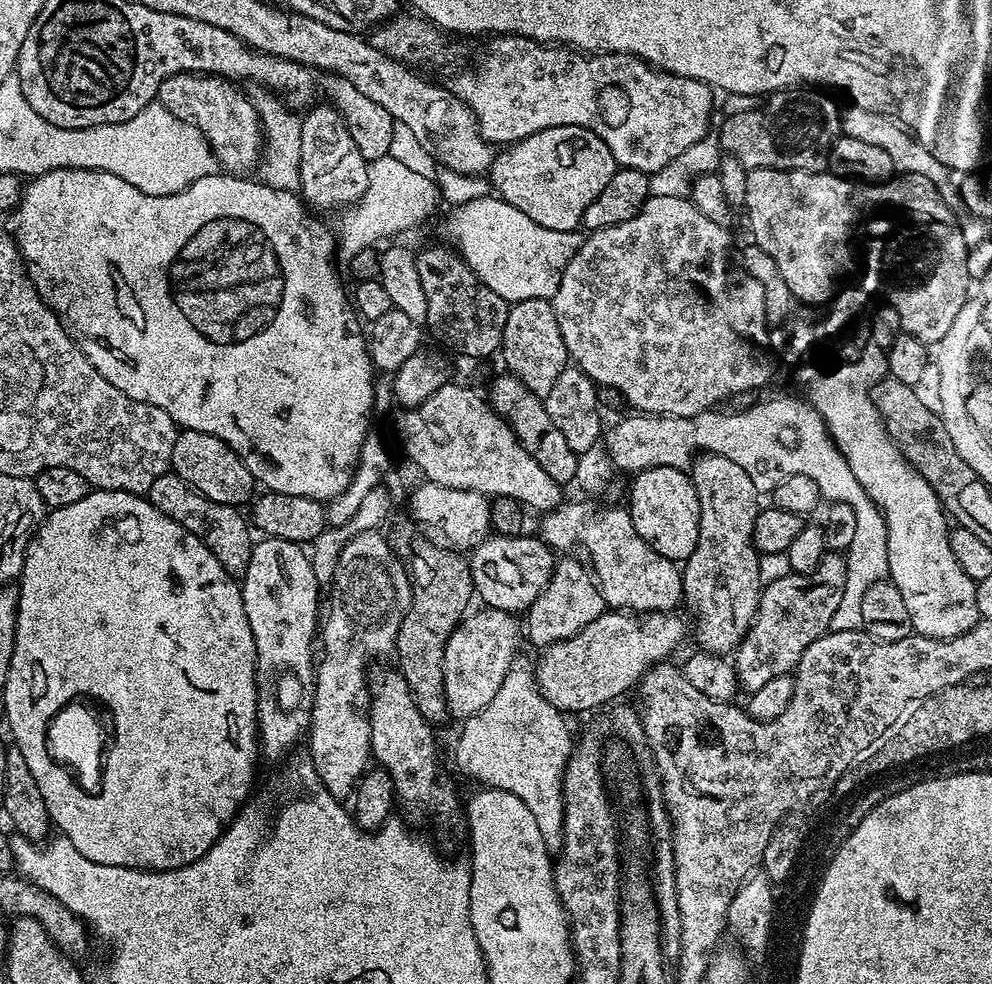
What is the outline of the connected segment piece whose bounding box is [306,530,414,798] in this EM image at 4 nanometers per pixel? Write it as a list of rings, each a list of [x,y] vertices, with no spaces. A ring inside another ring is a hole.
[[[383,531],[358,534],[342,550],[330,585],[332,593],[329,596],[327,593],[326,596],[326,611],[322,616],[324,653],[321,656],[319,653],[316,664],[316,691],[312,693],[311,728],[306,734],[306,752],[312,757],[312,765],[316,767],[325,792],[337,798],[348,798],[355,793],[372,756],[372,731],[368,717],[362,711],[367,709],[370,699],[368,659],[375,652],[393,651],[403,618],[412,606],[414,585],[412,586],[412,580],[408,577],[407,566],[399,558],[401,557]]]

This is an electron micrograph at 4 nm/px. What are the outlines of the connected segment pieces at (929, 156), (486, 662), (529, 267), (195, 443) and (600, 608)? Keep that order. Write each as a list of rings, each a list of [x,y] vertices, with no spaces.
[[[849,103],[847,107],[840,113],[840,130],[843,135],[858,138],[861,142],[867,142],[886,150],[886,154],[890,154],[890,162],[894,162],[897,173],[909,172],[910,174],[922,174],[922,178],[930,178],[930,182],[934,182],[938,194],[942,194],[942,200],[948,206],[953,210],[963,207],[960,189],[954,179],[952,169],[938,162],[938,158],[934,158],[934,154],[926,150],[926,146],[922,146],[903,124],[893,120],[891,116],[883,116],[874,110],[862,110],[862,106],[854,103]]]
[[[487,606],[479,610],[464,617],[450,634],[445,648],[445,700],[449,717],[457,722],[469,720],[494,699],[502,678],[506,678],[510,666],[518,659],[516,647],[520,640],[522,644],[522,624],[513,613]]]
[[[493,195],[455,205],[446,222],[453,247],[484,285],[509,304],[530,298],[551,299],[564,268],[583,244],[579,231],[546,230],[522,210]]]
[[[186,428],[177,431],[171,471],[186,478],[186,482],[190,482],[190,486],[194,486],[194,490],[206,498],[233,506],[247,505],[258,488],[256,479],[250,470],[246,470],[246,462],[242,462],[242,458],[234,454],[234,450],[230,450],[222,438],[214,438],[214,434],[202,434],[202,430]]]
[[[576,560],[555,561],[552,577],[547,586],[538,594],[538,598],[528,607],[526,613],[526,640],[543,650],[548,645],[576,636],[578,630],[590,626],[594,618],[598,618],[606,611],[606,605],[600,587],[596,585],[596,577],[587,567],[580,568]]]

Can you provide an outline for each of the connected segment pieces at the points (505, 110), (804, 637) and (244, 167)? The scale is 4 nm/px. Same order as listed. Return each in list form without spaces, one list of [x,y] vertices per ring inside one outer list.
[[[493,35],[487,41],[487,44],[488,49],[481,54],[480,61],[473,68],[468,68],[465,72],[458,73],[456,81],[450,84],[450,88],[458,99],[467,104],[477,120],[477,126],[480,128],[482,138],[493,146],[515,144],[516,141],[526,138],[530,134],[538,134],[542,130],[550,130],[554,126],[582,126],[586,130],[598,134],[598,138],[602,138],[602,142],[606,142],[606,146],[610,146],[610,154],[614,154],[619,167],[633,168],[639,172],[651,174],[662,170],[662,166],[674,162],[674,158],[678,158],[678,154],[682,154],[682,150],[690,150],[690,146],[694,146],[694,142],[698,142],[703,136],[709,135],[710,128],[708,128],[708,123],[712,120],[712,96],[714,96],[714,89],[709,84],[701,82],[701,80],[682,78],[669,72],[662,72],[660,69],[648,65],[646,61],[639,60],[636,56],[631,56],[629,52],[585,54],[567,46],[539,44],[537,40],[531,40],[525,36]]]
[[[825,551],[814,570],[791,572],[763,585],[754,622],[734,653],[736,678],[745,693],[766,686],[770,678],[789,675],[806,654],[806,646],[829,631],[830,618],[838,611],[842,590],[846,590],[847,569],[847,555]]]
[[[199,72],[174,74],[162,82],[158,103],[174,118],[192,124],[208,140],[216,163],[225,173],[248,174],[262,159],[264,129],[260,127],[260,114],[255,103],[239,92],[233,81],[223,76],[205,76]]]

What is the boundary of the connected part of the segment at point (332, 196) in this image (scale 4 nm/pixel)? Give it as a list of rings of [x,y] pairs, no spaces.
[[[324,104],[314,107],[307,116],[305,114],[300,123],[300,194],[309,209],[321,208],[328,212],[331,208],[344,210],[356,205],[368,186],[369,161],[355,145],[340,112]]]

